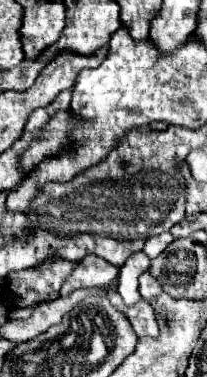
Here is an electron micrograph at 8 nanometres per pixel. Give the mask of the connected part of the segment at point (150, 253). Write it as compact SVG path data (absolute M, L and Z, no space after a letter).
M162 232L162 234L158 234L158 236L152 236L152 238L146 240L144 254L146 254L148 258L156 258L172 240L174 240L174 238L172 238L170 232Z

